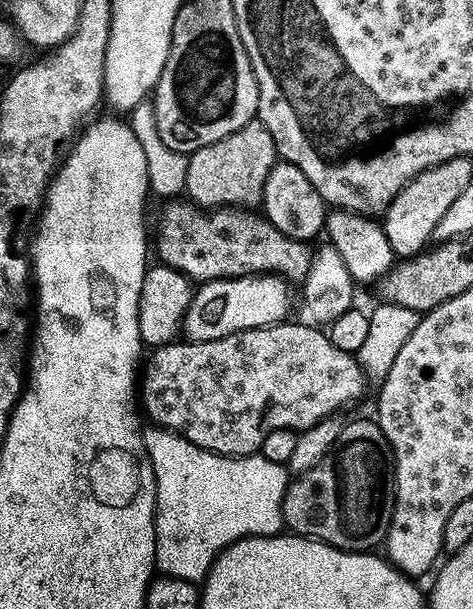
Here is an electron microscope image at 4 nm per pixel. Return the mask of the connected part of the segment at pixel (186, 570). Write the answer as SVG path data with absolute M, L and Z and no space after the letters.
M161 426L143 431L142 444L154 471L154 562L163 577L191 582L205 581L214 559L229 544L245 536L277 536L283 531L282 499L288 487L288 468L263 454L219 456L188 442L185 435Z

